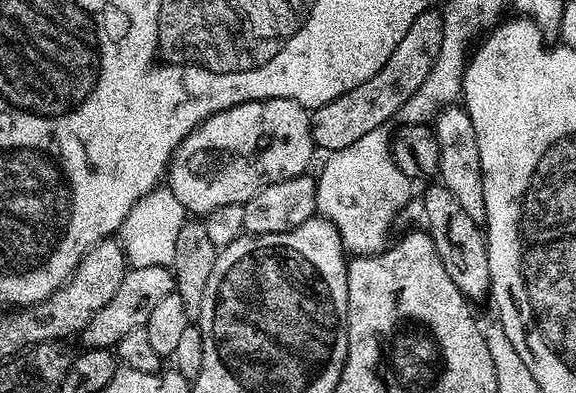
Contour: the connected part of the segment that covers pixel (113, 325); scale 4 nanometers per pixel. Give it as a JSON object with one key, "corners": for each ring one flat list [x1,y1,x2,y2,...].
{"corners":[[140,266,131,267,125,274,120,288,116,294,112,295,111,301,100,310,94,317,82,328,80,339,81,347,88,348,108,348,113,349,128,334,128,330,144,328,148,322,148,314,152,314,152,309,168,294,175,292,174,273,169,267,158,266]]}

